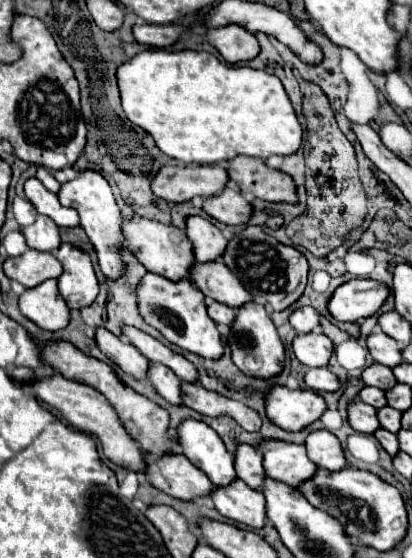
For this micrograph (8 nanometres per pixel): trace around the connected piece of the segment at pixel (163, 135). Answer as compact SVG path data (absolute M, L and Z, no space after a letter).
M166 49L142 51L120 67L118 87L126 117L148 131L164 155L182 163L212 165L222 159L230 161L238 155L268 159L270 155L292 155L302 145L302 125L294 115L294 107L280 79L252 67L224 65L212 53Z

